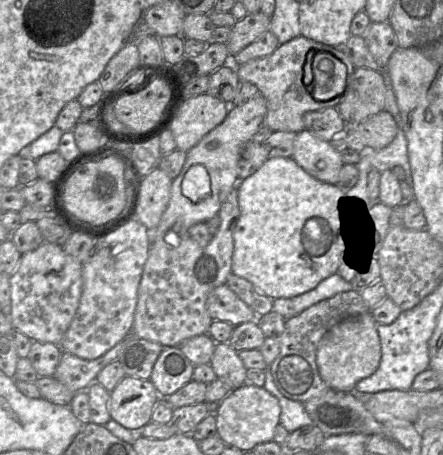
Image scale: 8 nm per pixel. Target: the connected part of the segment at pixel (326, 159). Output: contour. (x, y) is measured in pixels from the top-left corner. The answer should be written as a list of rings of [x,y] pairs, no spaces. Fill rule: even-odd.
[[[310,131],[296,134],[292,158],[309,175],[332,185],[339,184],[339,173],[344,163],[341,154]]]

